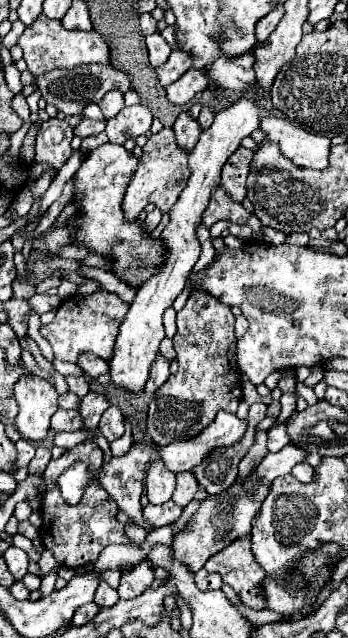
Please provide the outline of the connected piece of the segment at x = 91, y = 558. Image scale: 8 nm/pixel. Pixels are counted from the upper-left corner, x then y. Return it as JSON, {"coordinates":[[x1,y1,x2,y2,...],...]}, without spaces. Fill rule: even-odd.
{"coordinates":[[77,444,75,448,67,450,59,460,51,460,43,474,47,492,43,496,43,504,40,507,43,524,39,529,39,536,44,547,53,550,55,560,63,566,95,564,105,546,131,544,129,536,125,534,125,526,117,522,115,518,119,508,115,508,115,502,111,500,111,496,107,496,107,492,103,492,103,488,97,488,97,484,91,484,91,488,87,488,87,492,83,494,83,500,77,506,67,506,63,498,59,496,59,492,55,492,55,476,59,476,59,472,63,472,63,468,67,468,67,464,73,464,75,460,83,460,91,464,91,468,99,468,99,464,103,464,103,452,97,444]]}

